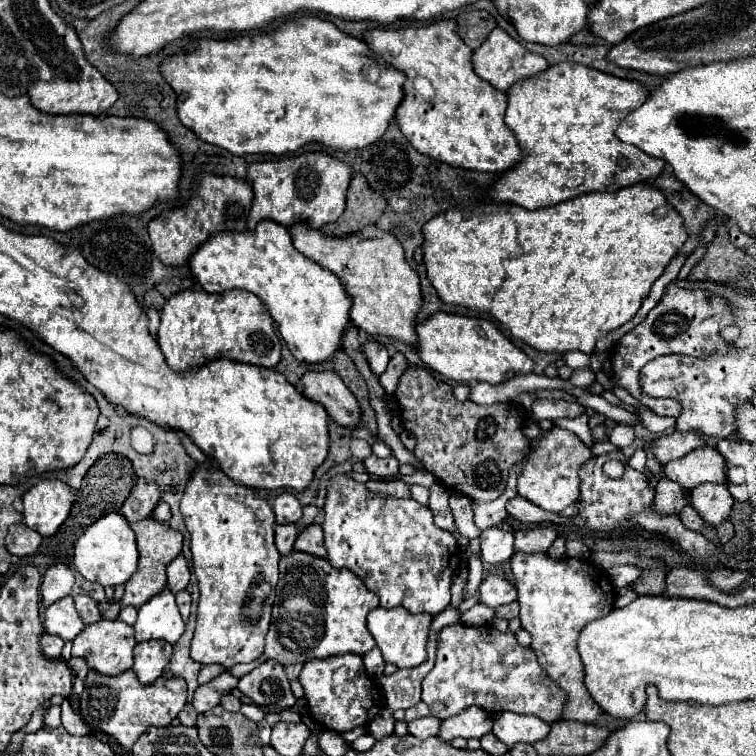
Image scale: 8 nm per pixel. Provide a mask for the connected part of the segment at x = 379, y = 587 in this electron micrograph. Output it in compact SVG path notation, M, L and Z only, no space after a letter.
M337 475L327 485L327 499L323 511L327 559L331 555L329 563L337 569L345 567L353 571L365 583L365 587L379 597L381 607L391 609L401 605L409 613L437 615L451 603L451 579L461 565L461 547L449 531L439 529L433 523L433 513L429 511L429 507L417 503L415 499L383 497L379 493L369 491L365 485L353 481L349 475Z

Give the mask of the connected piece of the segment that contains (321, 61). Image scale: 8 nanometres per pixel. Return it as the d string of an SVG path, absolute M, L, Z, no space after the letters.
M299 17L295 21L287 21L285 25L281 25L279 29L275 29L271 33L259 33L259 35L251 35L251 37L237 37L237 39L223 39L223 41L201 39L193 53L189 53L189 55L177 53L171 59L167 59L161 65L161 69L163 69L163 77L167 79L167 83L171 83L171 87L179 95L179 103L177 103L179 119L183 123L187 123L187 127L193 129L199 139L219 145L233 155L247 155L247 153L287 155L287 153L295 153L301 147L311 145L311 143L317 143L323 149L361 151L363 147L369 147L371 143L379 141L385 135L387 125L391 123L391 119L395 119L395 111L405 97L405 91L403 91L405 75L387 63L375 61L369 53L373 53L373 51L367 47L367 43L363 39L355 39L355 37L339 31L331 21L323 21L319 17Z

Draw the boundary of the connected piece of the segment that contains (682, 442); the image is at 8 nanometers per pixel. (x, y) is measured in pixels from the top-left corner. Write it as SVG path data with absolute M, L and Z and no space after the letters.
M673 431L671 435L663 435L653 443L653 453L661 465L665 465L671 459L679 459L687 455L693 449L699 449L707 445L705 435L699 435L699 431Z

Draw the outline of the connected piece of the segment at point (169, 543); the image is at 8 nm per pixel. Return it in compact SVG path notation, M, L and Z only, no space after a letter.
M147 517L139 523L133 523L133 531L137 535L139 567L137 567L135 575L131 575L131 579L125 583L125 595L121 599L121 607L127 607L127 605L141 607L153 595L157 595L165 589L165 569L181 553L181 541L183 541L183 537L177 531L173 531L167 523L161 523L153 517Z

